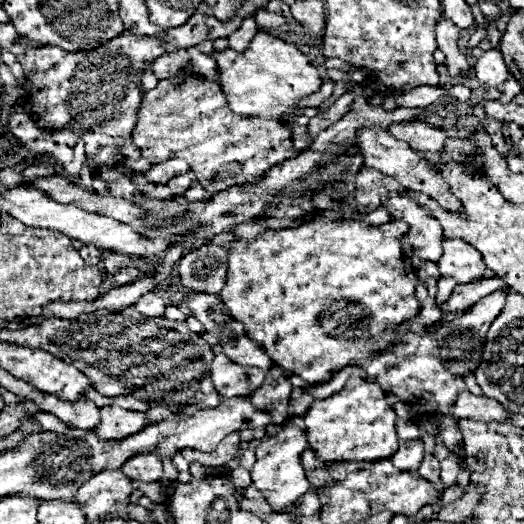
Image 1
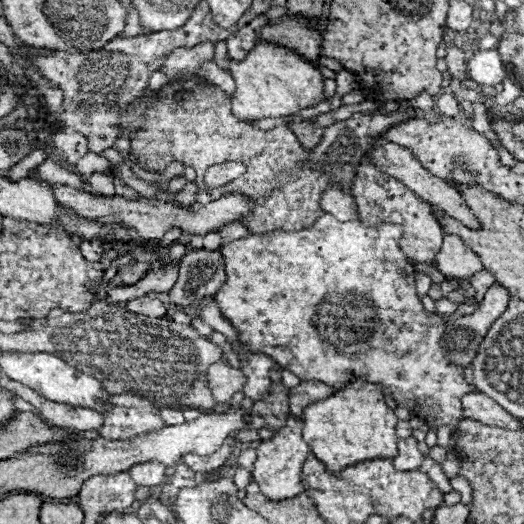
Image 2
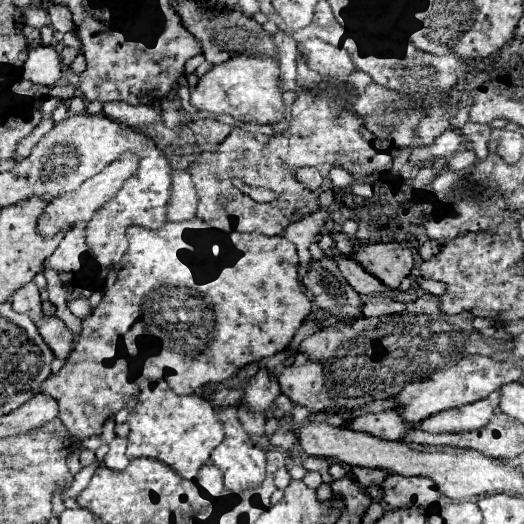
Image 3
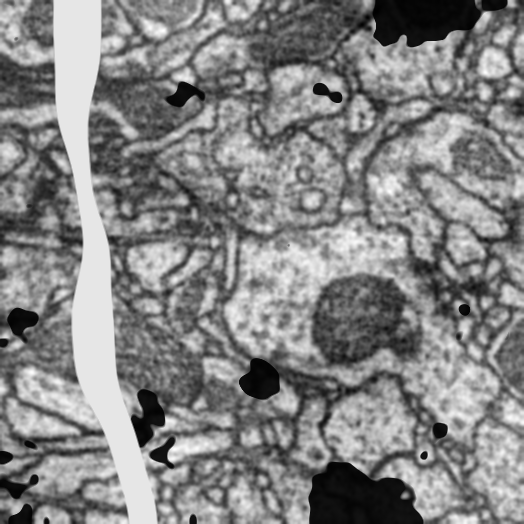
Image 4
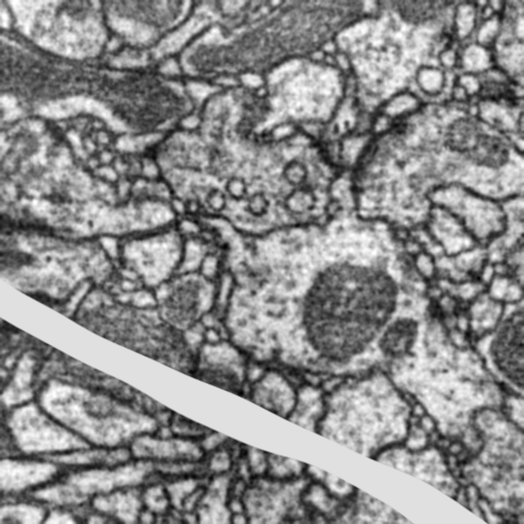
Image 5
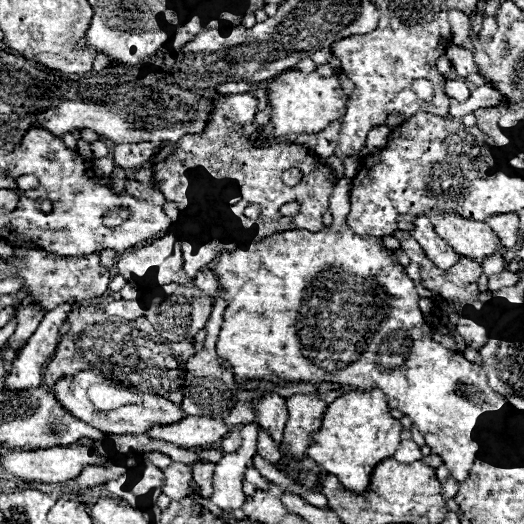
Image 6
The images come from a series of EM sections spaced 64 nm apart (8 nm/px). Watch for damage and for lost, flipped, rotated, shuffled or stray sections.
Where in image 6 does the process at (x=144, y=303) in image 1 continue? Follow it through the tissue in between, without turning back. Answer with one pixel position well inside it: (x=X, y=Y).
(x=130, y=310)

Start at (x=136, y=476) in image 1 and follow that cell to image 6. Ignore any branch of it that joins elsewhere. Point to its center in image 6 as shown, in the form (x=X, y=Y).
(x=176, y=478)

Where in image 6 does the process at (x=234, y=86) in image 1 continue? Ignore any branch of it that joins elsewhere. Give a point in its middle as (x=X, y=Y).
(x=301, y=104)

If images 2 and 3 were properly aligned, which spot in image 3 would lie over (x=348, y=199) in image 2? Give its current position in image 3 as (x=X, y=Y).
(x=175, y=199)

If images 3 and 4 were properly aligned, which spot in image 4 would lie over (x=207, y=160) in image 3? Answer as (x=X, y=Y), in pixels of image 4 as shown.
(x=329, y=158)

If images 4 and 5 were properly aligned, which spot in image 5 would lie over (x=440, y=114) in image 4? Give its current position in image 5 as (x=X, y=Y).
(x=430, y=107)

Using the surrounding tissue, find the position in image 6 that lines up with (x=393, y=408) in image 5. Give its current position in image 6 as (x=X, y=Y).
(x=385, y=420)

